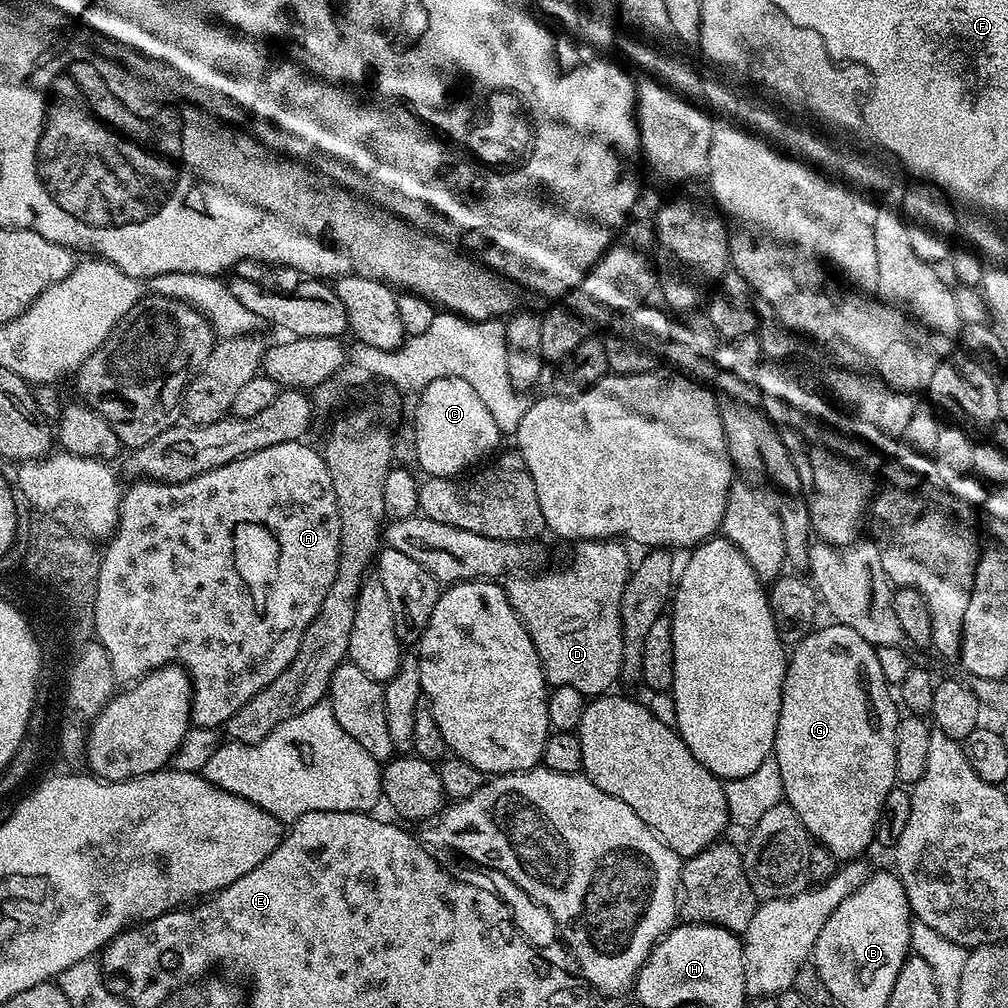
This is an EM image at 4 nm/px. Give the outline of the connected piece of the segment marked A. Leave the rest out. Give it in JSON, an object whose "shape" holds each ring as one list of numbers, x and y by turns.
{"shape":[[295,440,282,442,282,446,266,446,266,450,246,454,226,466,218,466,218,470,198,474,198,478,190,478,181,484,162,484,159,480,140,478,132,482,129,488,127,485,123,489,120,497,120,521,101,555,94,602,94,636,108,651,112,674,117,681,135,682,147,672,163,668,165,664,180,665,192,682,191,723,216,730,235,712,242,710,242,706,246,706,246,702,250,702,254,694,270,686,270,682,274,682,274,678,278,678,278,674,282,674,282,670,286,670,290,662,294,662,294,654,298,654,302,634,306,634,306,626,310,626,314,614,318,614,318,606,322,606,322,598,326,598,326,590,330,590,330,582,334,582,339,557,340,519,334,486,330,482,323,455,317,449,315,452,308,442]]}

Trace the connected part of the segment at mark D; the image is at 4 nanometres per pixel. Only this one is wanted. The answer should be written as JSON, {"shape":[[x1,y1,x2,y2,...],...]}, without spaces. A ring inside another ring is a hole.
{"shape":[[619,539,582,540,573,547,576,549,572,552,572,568,556,568,553,572,541,571,539,574,512,574,503,581,502,587,506,598,510,602,510,606,514,606,514,614,518,614,522,626,526,626,526,634,530,634,530,638,538,650,540,665,544,667,544,678,549,685,566,686,569,684,574,686,574,690,578,690,586,698,595,698,605,695,611,689,608,687,615,680,619,681,621,679,620,671,624,665,624,639,622,638,622,626,620,625,620,599,630,575,630,560,628,564,628,552,623,546,625,547]]}

